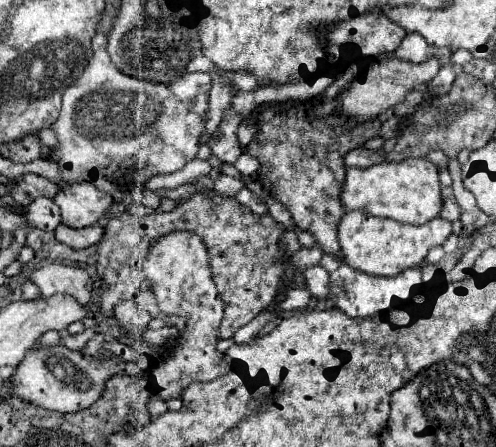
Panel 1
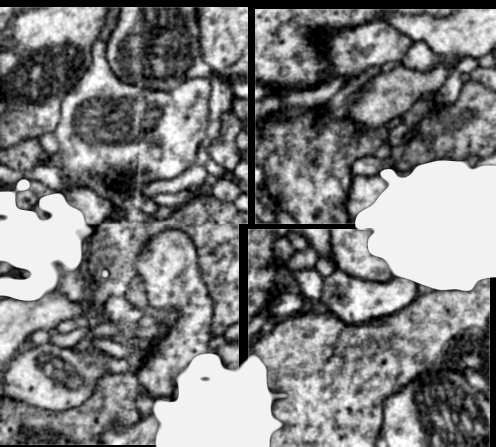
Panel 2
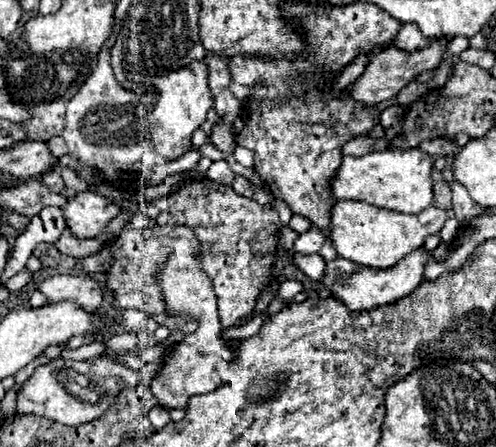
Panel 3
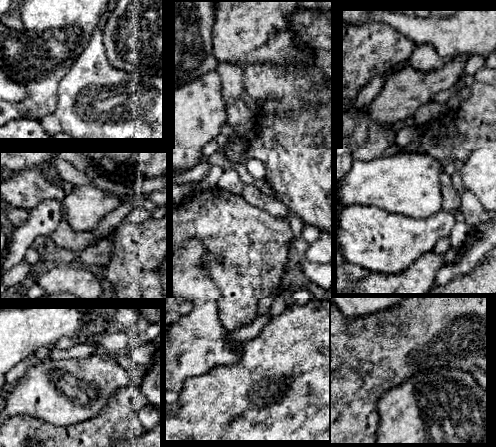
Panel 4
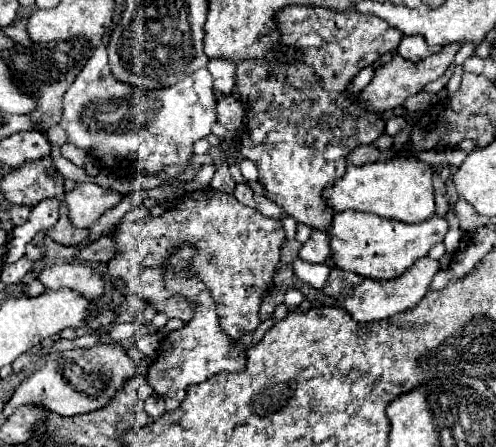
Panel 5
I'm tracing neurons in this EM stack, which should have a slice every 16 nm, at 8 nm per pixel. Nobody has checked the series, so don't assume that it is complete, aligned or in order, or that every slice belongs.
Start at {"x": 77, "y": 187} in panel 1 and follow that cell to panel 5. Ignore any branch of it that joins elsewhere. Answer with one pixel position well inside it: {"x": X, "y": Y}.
{"x": 90, "y": 202}

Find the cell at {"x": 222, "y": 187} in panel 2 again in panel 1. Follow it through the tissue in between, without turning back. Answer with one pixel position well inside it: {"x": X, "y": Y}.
{"x": 228, "y": 186}

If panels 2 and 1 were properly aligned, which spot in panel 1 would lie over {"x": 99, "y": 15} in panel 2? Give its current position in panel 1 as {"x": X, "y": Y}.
{"x": 100, "y": 9}

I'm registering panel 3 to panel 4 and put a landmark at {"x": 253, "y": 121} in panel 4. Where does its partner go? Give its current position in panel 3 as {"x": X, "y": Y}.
{"x": 240, "y": 109}

